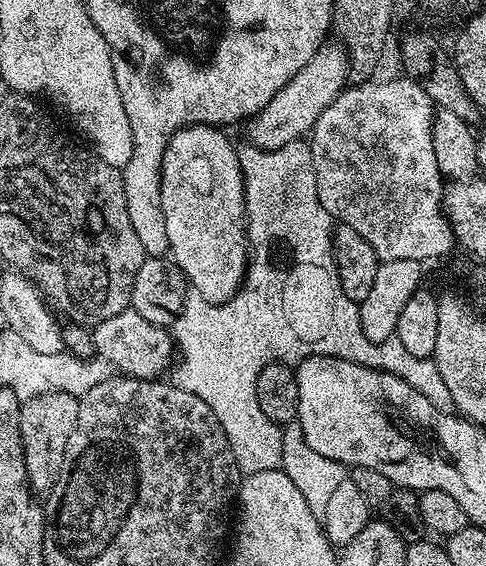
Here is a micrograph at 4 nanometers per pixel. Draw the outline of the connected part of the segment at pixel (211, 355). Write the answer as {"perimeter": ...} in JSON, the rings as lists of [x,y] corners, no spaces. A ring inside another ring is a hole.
{"perimeter":[[[308,140],[292,141],[278,149],[260,149],[259,146],[248,143],[242,145],[243,147],[240,146],[237,149],[237,158],[241,164],[243,179],[245,180],[245,236],[251,254],[249,264],[245,270],[245,279],[241,282],[239,292],[227,303],[212,305],[202,297],[196,295],[186,296],[185,305],[171,326],[171,336],[175,342],[176,352],[179,354],[179,360],[171,369],[171,374],[173,373],[173,377],[171,376],[172,384],[177,385],[183,391],[191,391],[191,395],[199,395],[199,399],[203,399],[203,403],[207,403],[207,407],[211,407],[211,411],[215,411],[215,419],[219,419],[219,423],[227,435],[227,443],[231,443],[231,451],[235,455],[237,468],[245,475],[281,468],[281,460],[283,459],[282,426],[276,425],[271,419],[267,419],[267,415],[263,415],[263,410],[259,408],[259,399],[255,395],[255,383],[259,379],[259,371],[263,371],[263,367],[267,367],[276,361],[296,363],[308,357],[334,357],[335,359],[343,359],[347,363],[359,363],[363,367],[382,369],[388,373],[399,375],[399,379],[403,379],[403,383],[411,383],[411,387],[415,387],[415,391],[419,391],[419,395],[425,396],[433,406],[439,407],[439,411],[452,410],[451,391],[447,391],[447,383],[443,383],[443,375],[439,375],[436,360],[433,357],[410,355],[403,348],[403,343],[399,343],[399,339],[395,335],[387,338],[386,341],[372,341],[365,334],[365,324],[361,322],[361,311],[358,302],[347,299],[347,295],[343,295],[343,287],[337,274],[337,264],[333,258],[335,222],[327,211],[327,207],[323,207],[323,203],[319,203],[315,171],[313,170],[313,156],[309,150]]]}

